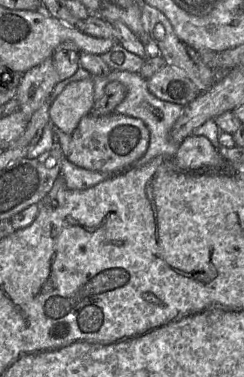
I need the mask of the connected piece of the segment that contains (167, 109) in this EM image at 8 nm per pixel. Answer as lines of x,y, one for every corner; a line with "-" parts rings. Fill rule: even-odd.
122,79
122,82
120,83
126,87
127,94
125,98
114,108
115,112
141,119
148,127
150,135
147,151
141,158
136,160
130,166
141,167
153,158
161,155
174,157
178,149
178,144
170,138
170,132
179,118
183,110
183,106
181,104
157,98
149,91
148,85
144,85
143,88
138,81
133,84
133,80
131,79

